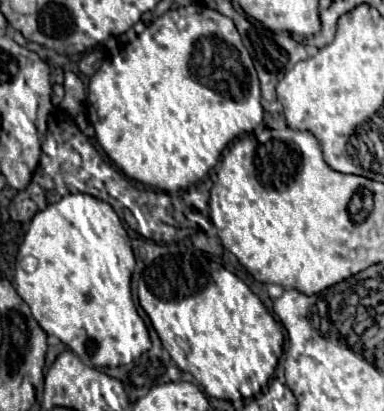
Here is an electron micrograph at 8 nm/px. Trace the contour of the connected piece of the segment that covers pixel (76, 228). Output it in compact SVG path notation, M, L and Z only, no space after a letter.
M78 192L64 196L32 218L16 258L16 292L30 306L40 328L46 334L60 338L82 362L92 364L94 368L128 364L150 348L148 328L138 316L130 294L130 276L136 262L126 236L120 218L108 202Z

